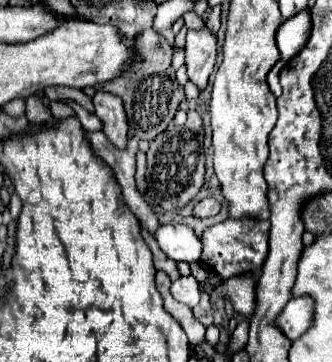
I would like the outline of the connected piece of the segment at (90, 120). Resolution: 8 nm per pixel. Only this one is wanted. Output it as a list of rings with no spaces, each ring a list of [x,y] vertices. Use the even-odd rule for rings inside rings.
[[[68,101],[66,105],[68,105],[68,107],[72,107],[72,109],[76,111],[78,119],[80,119],[80,123],[82,123],[82,127],[84,127],[86,131],[102,131],[100,119],[98,119],[94,113],[88,113],[84,107],[76,105],[76,101]]]

